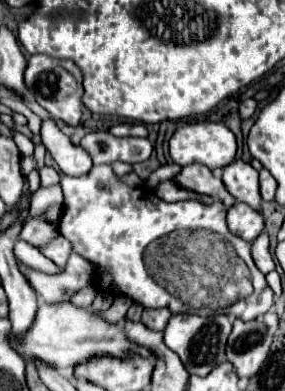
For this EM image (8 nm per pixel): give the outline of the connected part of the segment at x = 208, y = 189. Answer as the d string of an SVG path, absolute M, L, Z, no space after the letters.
M187 165L187 167L181 167L181 171L173 177L173 183L181 185L183 189L189 189L189 191L195 191L199 195L209 195L213 199L219 199L227 209L235 203L233 195L227 193L223 181L219 177L215 177L211 173L209 167L205 165Z

